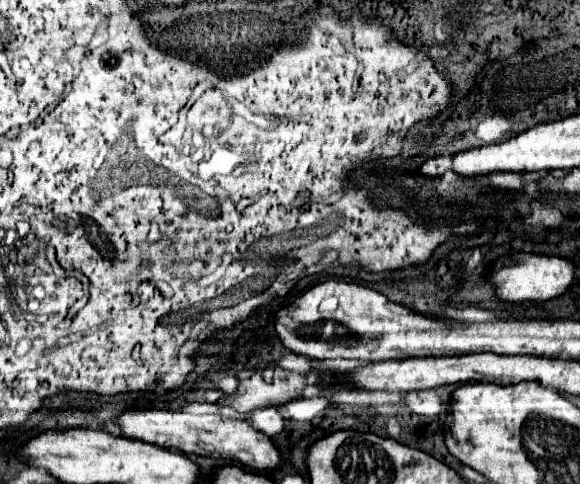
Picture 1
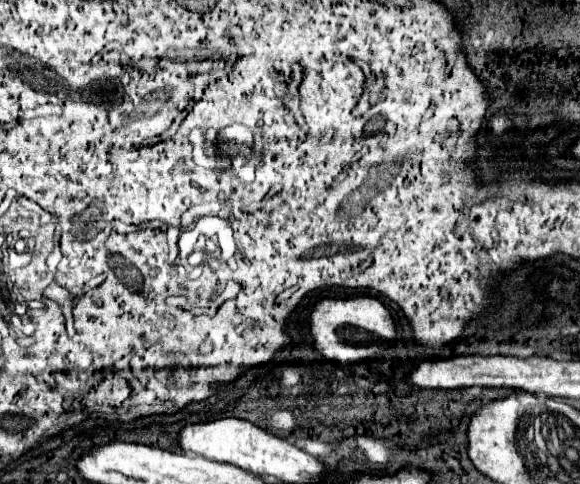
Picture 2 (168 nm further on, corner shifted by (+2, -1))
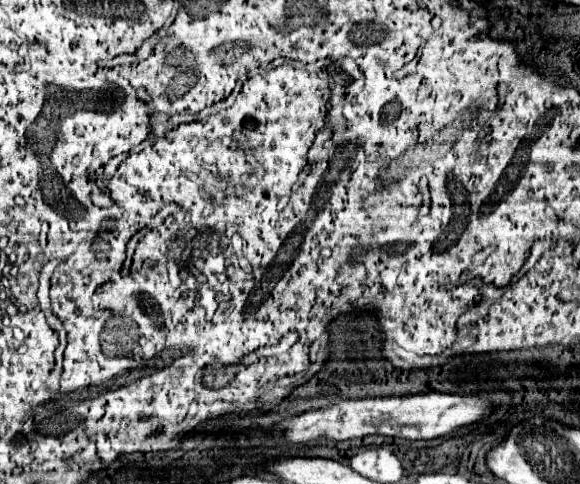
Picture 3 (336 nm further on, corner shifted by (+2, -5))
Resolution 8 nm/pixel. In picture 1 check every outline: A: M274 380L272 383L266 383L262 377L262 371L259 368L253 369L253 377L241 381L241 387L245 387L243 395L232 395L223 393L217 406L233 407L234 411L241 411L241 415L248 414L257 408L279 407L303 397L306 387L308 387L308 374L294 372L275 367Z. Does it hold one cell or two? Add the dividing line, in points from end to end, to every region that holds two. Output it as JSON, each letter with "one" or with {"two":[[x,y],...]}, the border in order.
{"A":"one"}

